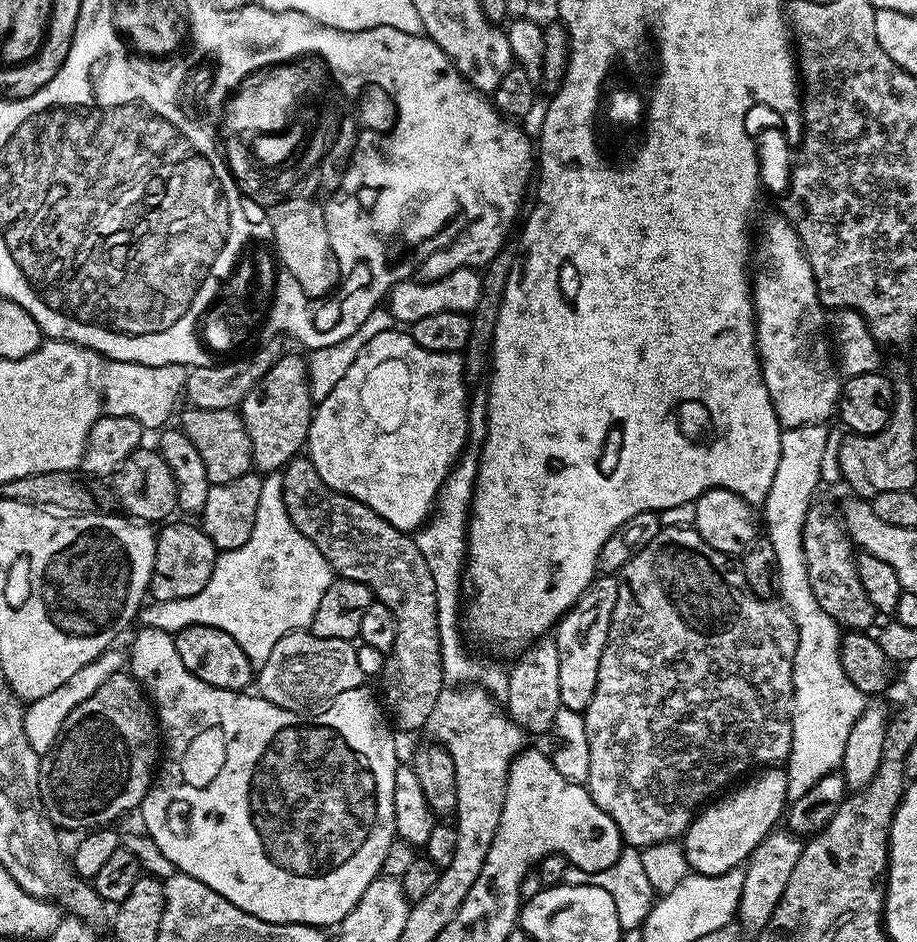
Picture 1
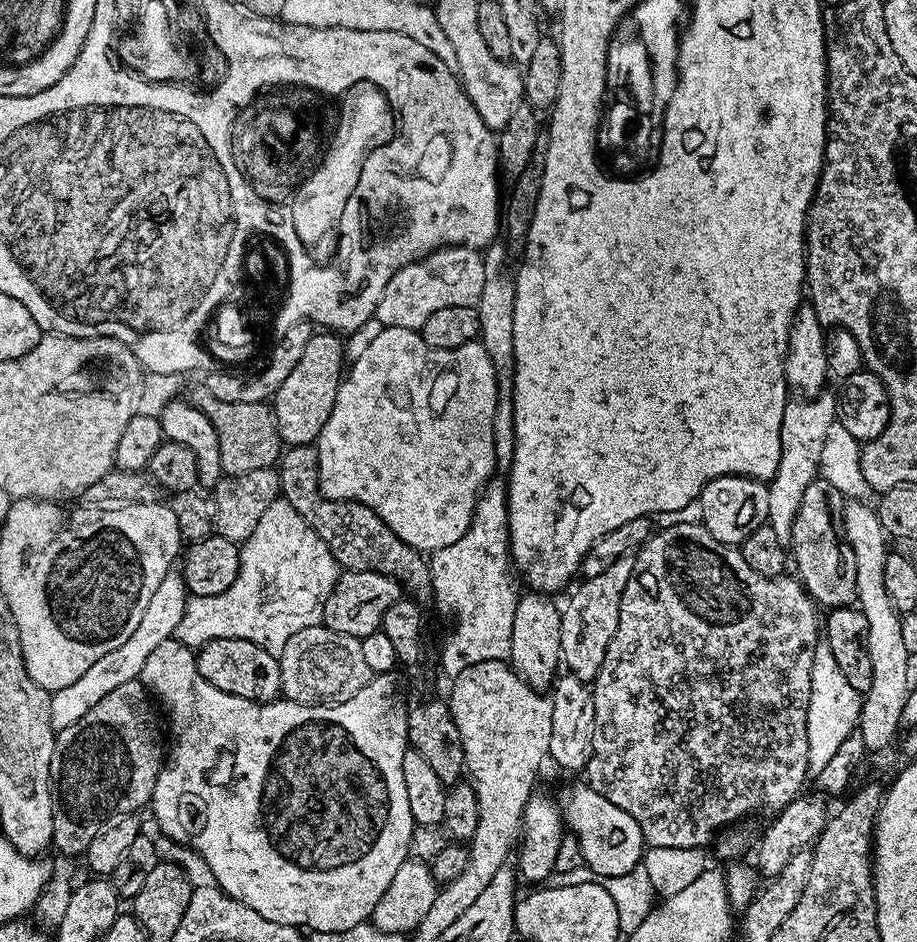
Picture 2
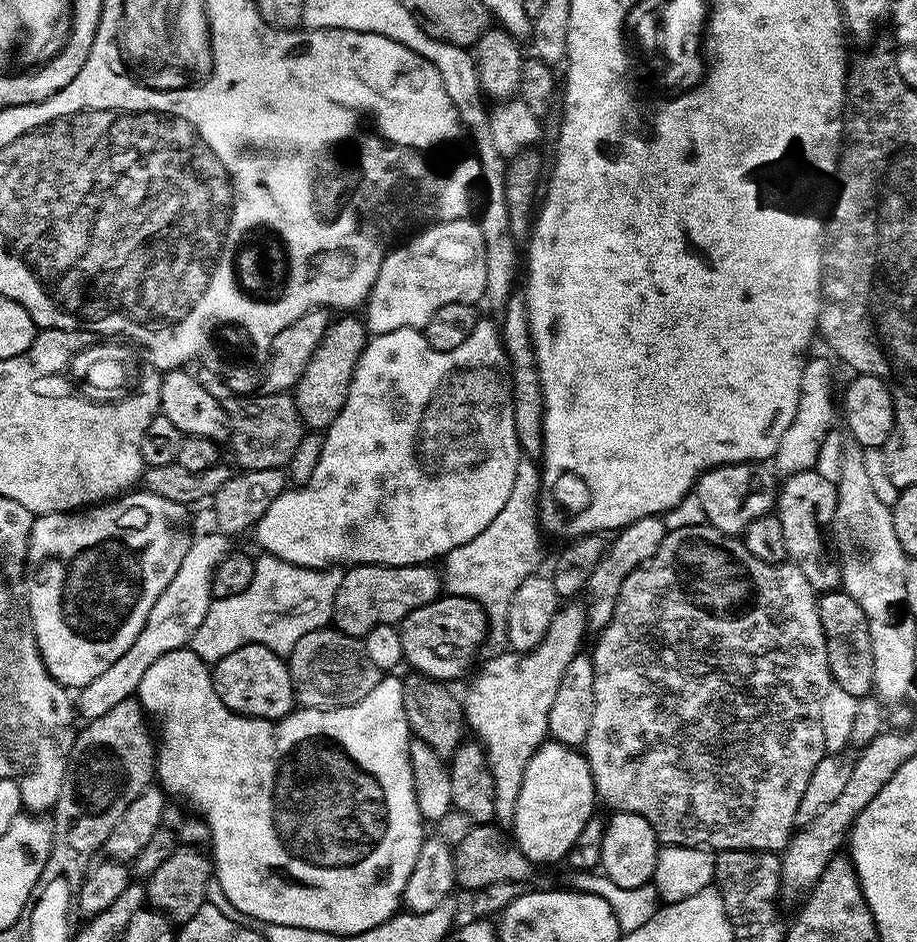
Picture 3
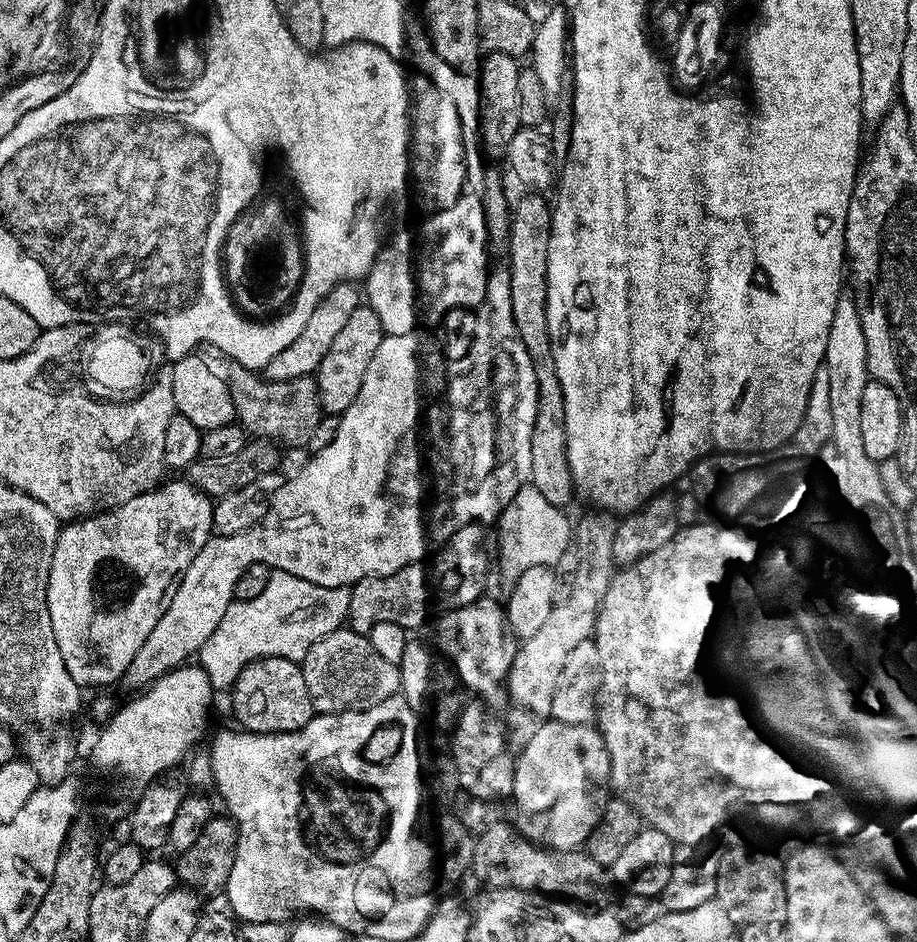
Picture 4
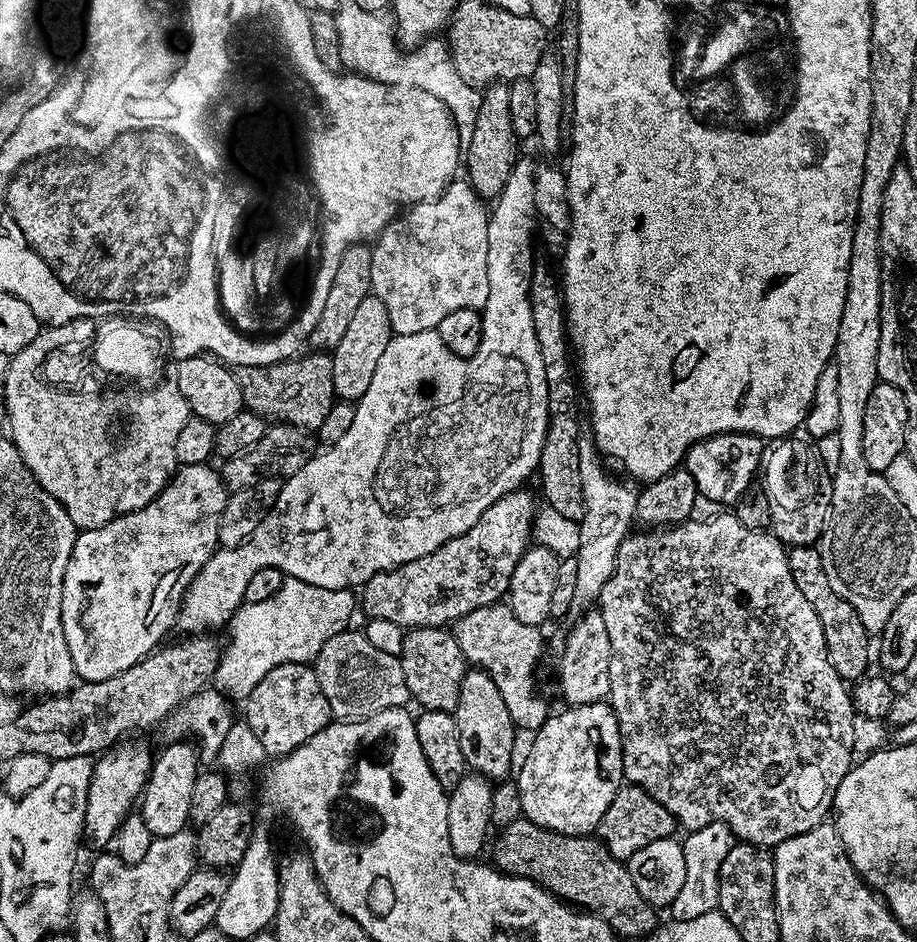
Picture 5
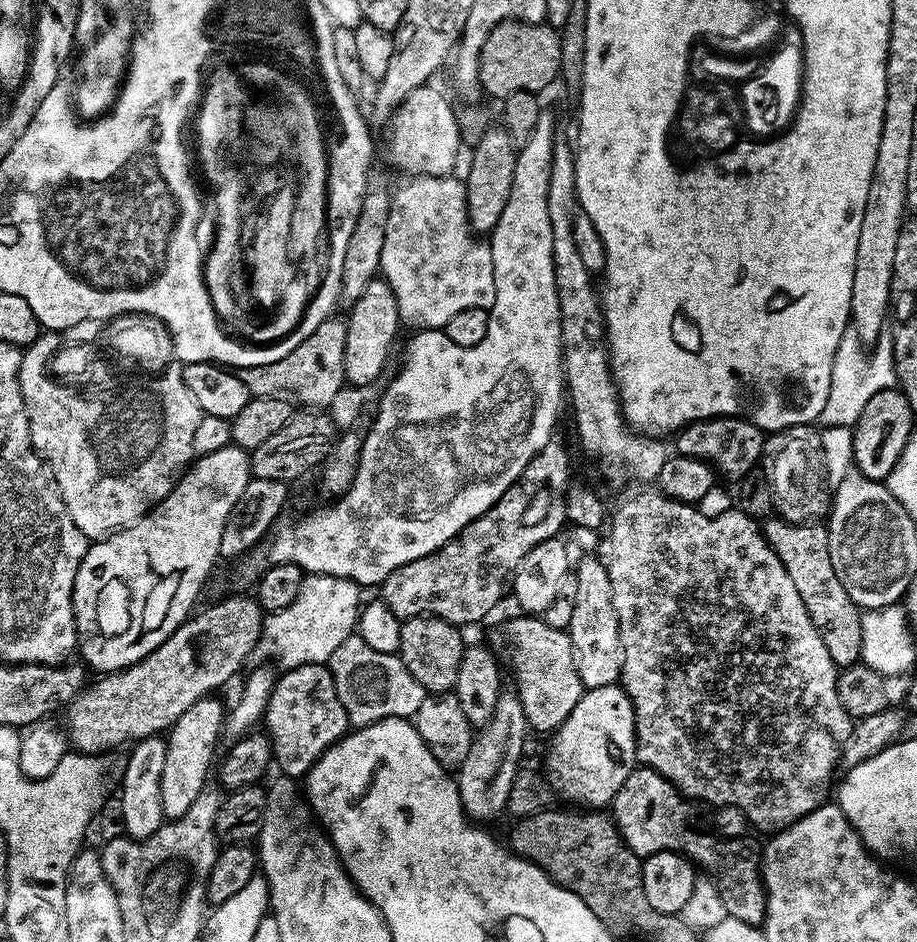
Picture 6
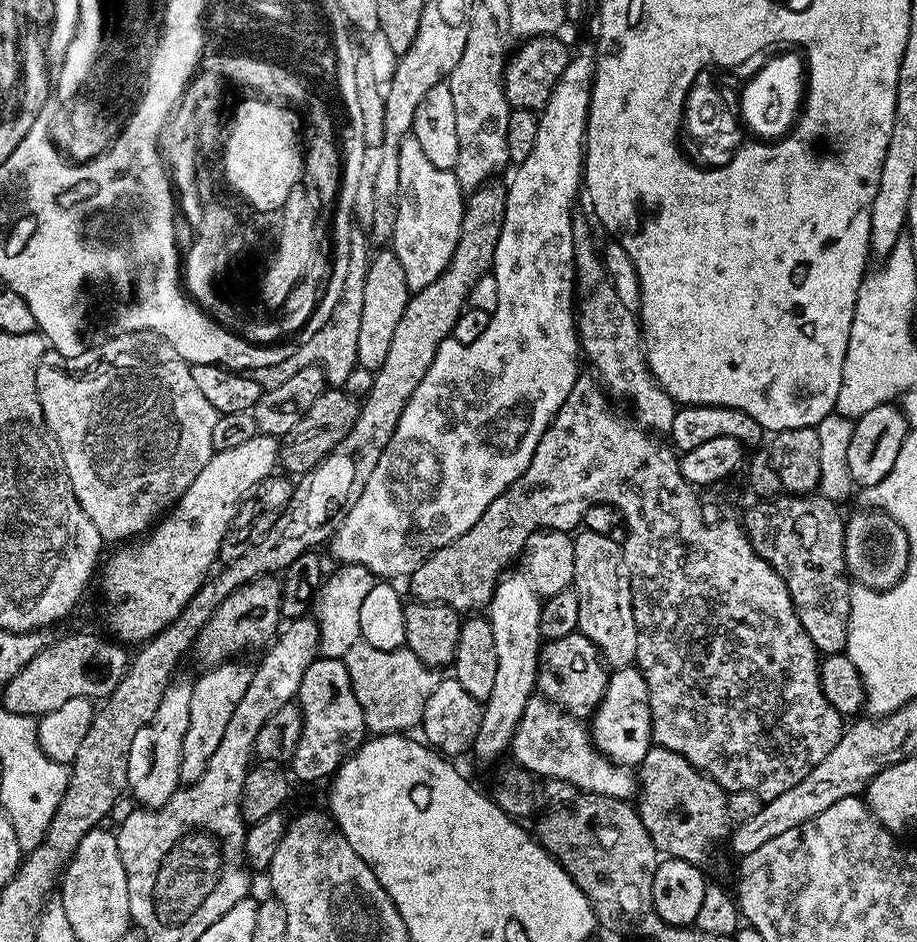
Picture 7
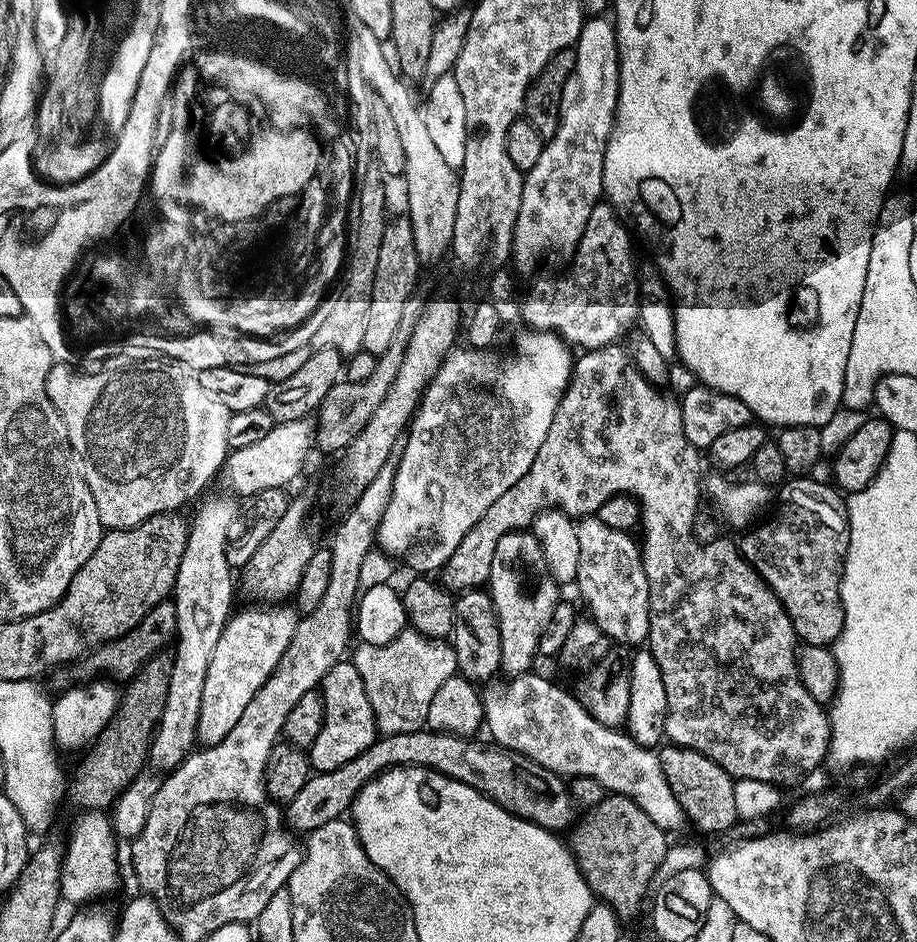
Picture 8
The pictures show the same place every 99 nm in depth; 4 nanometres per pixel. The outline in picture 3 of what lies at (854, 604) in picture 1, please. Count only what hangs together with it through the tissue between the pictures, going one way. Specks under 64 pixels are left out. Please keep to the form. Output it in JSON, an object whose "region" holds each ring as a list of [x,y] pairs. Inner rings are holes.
{"region":[[[815,470],[785,475],[776,493],[774,514],[782,522],[782,539],[786,542],[788,560],[806,574],[806,582],[810,582],[817,594],[834,592],[841,587],[839,563],[834,559],[825,529],[824,532],[820,529],[820,520],[816,517],[831,518],[835,509],[835,483],[822,478]]]}

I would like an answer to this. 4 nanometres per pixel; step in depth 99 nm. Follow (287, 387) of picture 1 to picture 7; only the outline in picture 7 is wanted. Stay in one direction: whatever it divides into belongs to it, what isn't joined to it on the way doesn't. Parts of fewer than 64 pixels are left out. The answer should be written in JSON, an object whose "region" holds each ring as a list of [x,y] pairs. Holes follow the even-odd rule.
{"region":[[[380,250],[368,262],[368,273],[364,279],[362,294],[362,322],[358,326],[358,358],[357,365],[371,370],[378,369],[386,362],[386,354],[390,351],[390,341],[394,338],[394,329],[402,319],[402,310],[406,310],[406,302],[410,289],[406,282],[406,274],[402,271],[402,262],[398,262],[396,253],[391,250]]]}

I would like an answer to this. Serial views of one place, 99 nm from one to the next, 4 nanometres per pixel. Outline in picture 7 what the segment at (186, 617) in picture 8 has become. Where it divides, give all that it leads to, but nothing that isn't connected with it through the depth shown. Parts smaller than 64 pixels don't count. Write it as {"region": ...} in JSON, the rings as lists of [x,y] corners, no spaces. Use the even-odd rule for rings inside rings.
{"region":[[[173,679],[166,694],[162,694],[162,702],[158,702],[158,710],[154,710],[154,718],[150,718],[150,722],[146,722],[146,726],[134,734],[128,759],[128,788],[130,796],[132,792],[133,798],[140,803],[137,805],[145,809],[160,808],[181,787],[182,740],[190,727],[191,693],[192,686],[187,679]]]}

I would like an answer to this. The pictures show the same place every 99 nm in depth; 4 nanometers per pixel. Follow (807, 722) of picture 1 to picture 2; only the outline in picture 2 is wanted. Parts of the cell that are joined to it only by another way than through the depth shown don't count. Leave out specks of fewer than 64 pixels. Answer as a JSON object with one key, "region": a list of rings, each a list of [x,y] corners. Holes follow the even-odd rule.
{"region":[[[825,390],[819,396],[811,398],[789,399],[786,410],[782,414],[782,430],[780,431],[780,461],[778,470],[768,484],[770,494],[770,514],[768,525],[778,534],[778,539],[787,545],[792,538],[794,518],[798,514],[798,506],[802,502],[802,494],[806,494],[806,486],[818,478],[819,459],[822,458],[822,446],[825,445],[829,427],[836,422],[837,397]],[[817,643],[814,670],[810,674],[810,706],[806,726],[809,773],[815,774],[822,770],[822,766],[837,753],[838,746],[858,728],[861,703],[861,693],[856,692],[854,686],[846,682],[842,670],[838,670],[838,662],[834,662],[834,654],[830,654],[828,643]]]}

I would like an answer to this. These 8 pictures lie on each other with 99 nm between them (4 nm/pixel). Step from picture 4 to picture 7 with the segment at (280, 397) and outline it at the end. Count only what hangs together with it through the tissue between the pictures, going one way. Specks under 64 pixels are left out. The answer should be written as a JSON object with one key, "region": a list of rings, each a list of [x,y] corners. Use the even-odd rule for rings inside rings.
{"region":[[[354,226],[350,230],[350,266],[346,270],[346,279],[342,282],[342,298],[338,298],[334,306],[334,314],[330,314],[330,322],[318,330],[318,334],[309,341],[293,347],[290,358],[278,362],[274,366],[262,366],[251,369],[250,375],[262,390],[282,386],[286,378],[294,378],[298,370],[315,364],[324,369],[324,378],[329,385],[342,386],[350,372],[357,367],[358,358],[358,326],[362,322],[362,294],[364,293],[364,279],[368,273],[370,259],[370,240],[365,229]]]}

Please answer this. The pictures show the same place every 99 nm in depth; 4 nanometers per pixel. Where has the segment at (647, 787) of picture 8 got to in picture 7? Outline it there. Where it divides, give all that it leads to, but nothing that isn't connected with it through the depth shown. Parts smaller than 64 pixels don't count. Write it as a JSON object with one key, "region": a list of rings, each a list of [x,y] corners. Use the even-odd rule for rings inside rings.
{"region":[[[533,694],[512,739],[510,756],[521,768],[537,778],[570,782],[581,793],[613,796],[631,801],[638,792],[638,780],[627,767],[618,766],[602,755],[592,742],[589,729],[579,719],[569,716],[557,704]]]}

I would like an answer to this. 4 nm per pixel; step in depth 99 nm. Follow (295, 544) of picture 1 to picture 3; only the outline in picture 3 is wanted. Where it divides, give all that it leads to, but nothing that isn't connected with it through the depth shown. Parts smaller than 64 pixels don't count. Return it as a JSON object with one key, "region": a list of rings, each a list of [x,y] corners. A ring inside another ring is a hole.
{"region":[[[267,554],[257,555],[255,561],[250,586],[246,586],[242,594],[213,599],[206,618],[202,618],[202,626],[192,635],[192,652],[209,666],[215,666],[226,654],[247,644],[261,644],[271,652],[287,654],[294,650],[298,638],[329,627],[334,594],[338,594],[338,586],[342,586],[343,567],[303,568]]]}

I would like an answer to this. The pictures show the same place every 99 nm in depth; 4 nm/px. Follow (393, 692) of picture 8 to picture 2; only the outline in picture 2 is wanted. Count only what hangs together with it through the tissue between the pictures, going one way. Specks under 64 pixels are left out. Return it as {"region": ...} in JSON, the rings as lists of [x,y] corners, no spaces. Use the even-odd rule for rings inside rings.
{"region":[[[323,623],[298,630],[298,634],[288,639],[278,659],[283,699],[299,704],[341,704],[354,698],[373,677],[370,667],[366,666],[360,640],[350,634],[338,634],[325,628]]]}

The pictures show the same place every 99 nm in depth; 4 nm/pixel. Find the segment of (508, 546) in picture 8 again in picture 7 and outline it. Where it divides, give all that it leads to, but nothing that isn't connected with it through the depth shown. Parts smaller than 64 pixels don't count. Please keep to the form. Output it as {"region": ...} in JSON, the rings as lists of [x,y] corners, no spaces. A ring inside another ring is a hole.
{"region":[[[513,571],[511,574],[505,575],[501,579],[500,583],[496,585],[494,594],[492,595],[492,600],[488,603],[486,609],[486,618],[490,622],[490,626],[494,630],[494,647],[498,653],[498,671],[494,677],[494,690],[490,690],[490,698],[483,705],[484,713],[482,714],[482,726],[478,730],[478,738],[472,744],[471,751],[476,752],[476,756],[480,760],[496,760],[500,755],[507,753],[512,746],[512,739],[514,734],[518,730],[518,724],[522,722],[522,716],[528,705],[528,700],[537,691],[536,687],[536,672],[540,669],[540,649],[542,647],[542,637],[540,634],[540,619],[542,618],[542,610],[544,609],[542,603],[542,597],[539,592],[536,591],[536,587],[532,584],[532,580],[523,571],[516,572]]]}

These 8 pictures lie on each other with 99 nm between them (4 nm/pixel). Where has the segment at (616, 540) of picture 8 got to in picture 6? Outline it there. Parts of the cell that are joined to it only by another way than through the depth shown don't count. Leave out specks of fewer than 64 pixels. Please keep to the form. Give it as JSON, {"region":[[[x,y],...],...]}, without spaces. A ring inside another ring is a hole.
{"region":[[[592,554],[585,556],[588,557],[574,568],[578,594],[566,631],[572,640],[578,676],[585,689],[589,689],[610,686],[619,681],[624,647],[620,641],[620,627],[612,601],[613,573],[608,573],[607,566],[602,561],[595,560]]]}

